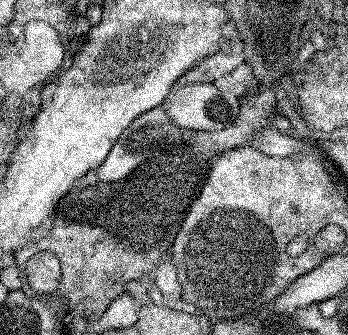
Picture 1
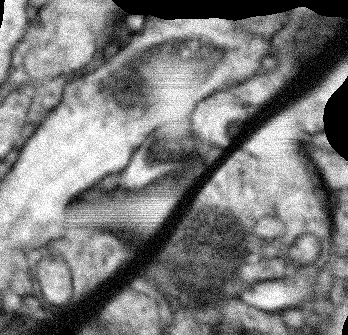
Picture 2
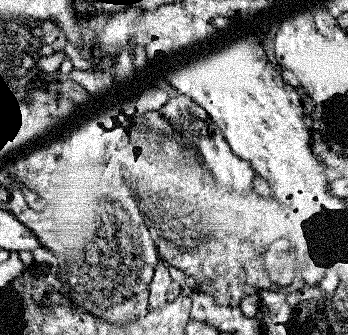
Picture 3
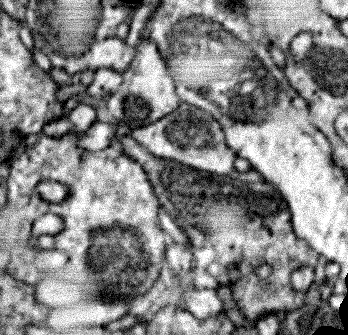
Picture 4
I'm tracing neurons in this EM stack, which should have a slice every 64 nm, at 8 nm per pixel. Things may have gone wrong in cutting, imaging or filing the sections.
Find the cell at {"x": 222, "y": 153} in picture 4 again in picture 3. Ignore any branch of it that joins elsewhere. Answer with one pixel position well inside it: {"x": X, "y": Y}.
{"x": 187, "y": 116}

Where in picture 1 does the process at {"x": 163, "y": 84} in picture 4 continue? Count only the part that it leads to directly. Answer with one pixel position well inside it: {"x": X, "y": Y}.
{"x": 197, "y": 106}

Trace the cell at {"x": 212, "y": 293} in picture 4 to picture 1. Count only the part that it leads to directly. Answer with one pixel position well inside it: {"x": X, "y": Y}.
{"x": 123, "y": 313}

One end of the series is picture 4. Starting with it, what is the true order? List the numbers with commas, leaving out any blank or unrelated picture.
4, 2, 1, 3

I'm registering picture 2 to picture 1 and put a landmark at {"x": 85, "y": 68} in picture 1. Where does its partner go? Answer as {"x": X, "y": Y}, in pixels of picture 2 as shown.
{"x": 116, "y": 72}

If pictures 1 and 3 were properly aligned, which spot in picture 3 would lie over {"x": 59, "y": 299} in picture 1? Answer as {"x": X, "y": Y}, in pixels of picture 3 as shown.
{"x": 266, "y": 294}

